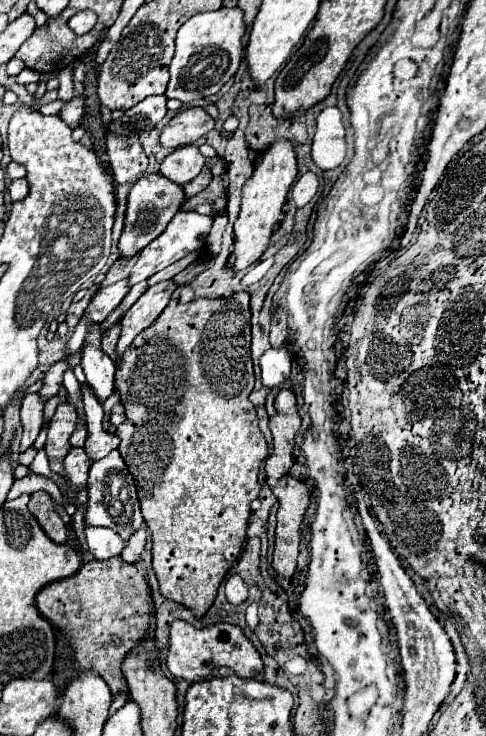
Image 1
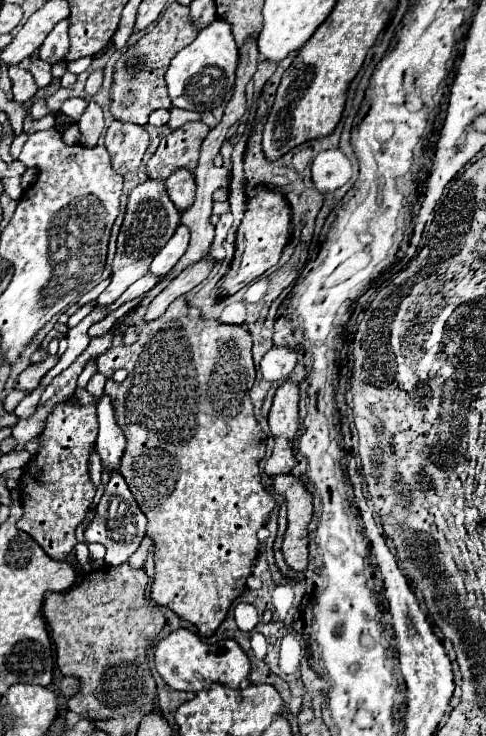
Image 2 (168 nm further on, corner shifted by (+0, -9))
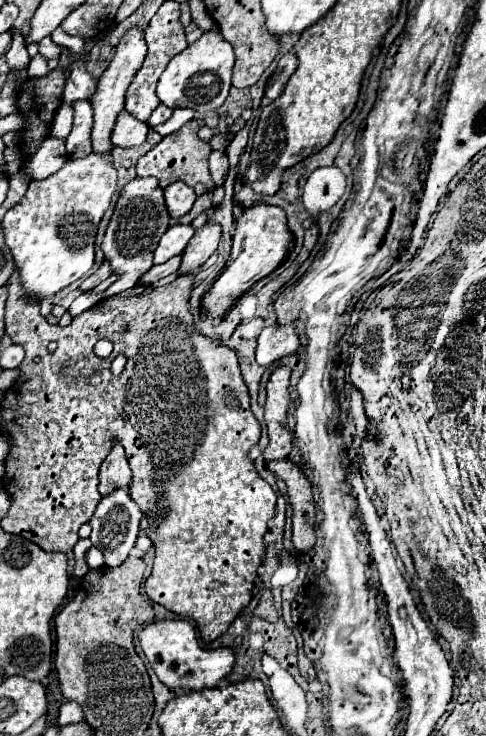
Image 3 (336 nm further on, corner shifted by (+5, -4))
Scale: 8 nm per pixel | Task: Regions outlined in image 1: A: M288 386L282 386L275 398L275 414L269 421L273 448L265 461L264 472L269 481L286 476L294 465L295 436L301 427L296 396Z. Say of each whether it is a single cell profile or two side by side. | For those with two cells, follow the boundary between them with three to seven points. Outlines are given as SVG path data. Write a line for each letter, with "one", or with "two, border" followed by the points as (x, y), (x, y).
A: one

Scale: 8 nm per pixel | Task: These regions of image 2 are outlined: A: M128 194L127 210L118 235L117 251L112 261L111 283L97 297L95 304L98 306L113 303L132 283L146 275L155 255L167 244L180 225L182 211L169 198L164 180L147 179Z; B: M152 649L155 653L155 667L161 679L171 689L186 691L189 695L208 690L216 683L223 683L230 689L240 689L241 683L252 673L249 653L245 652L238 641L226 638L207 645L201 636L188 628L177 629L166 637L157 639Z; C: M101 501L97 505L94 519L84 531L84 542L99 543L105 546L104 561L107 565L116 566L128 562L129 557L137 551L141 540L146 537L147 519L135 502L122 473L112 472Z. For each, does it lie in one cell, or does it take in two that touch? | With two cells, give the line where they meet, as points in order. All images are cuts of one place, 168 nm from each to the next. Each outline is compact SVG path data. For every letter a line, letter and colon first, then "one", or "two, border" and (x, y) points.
A: one
B: one
C: one

